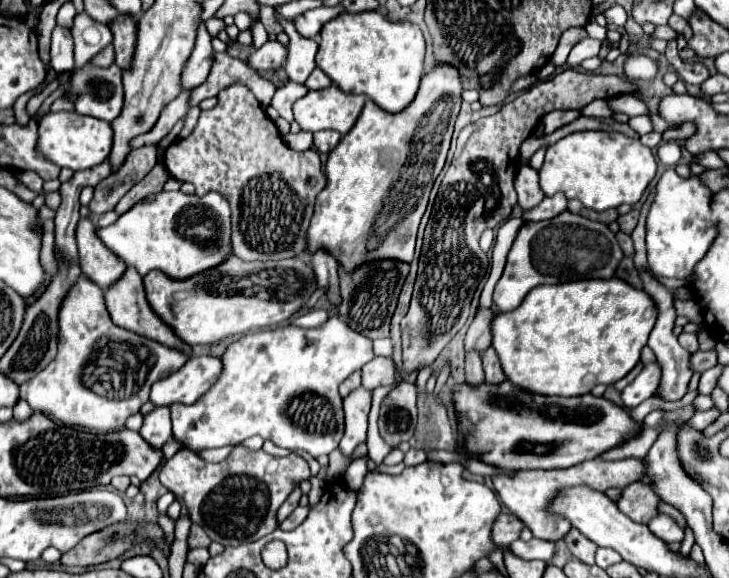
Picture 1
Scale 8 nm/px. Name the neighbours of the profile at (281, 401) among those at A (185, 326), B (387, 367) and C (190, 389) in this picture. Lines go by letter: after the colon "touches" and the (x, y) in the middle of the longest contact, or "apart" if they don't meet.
A: touches (262, 329)
B: touches (367, 362)
C: touches (206, 392)

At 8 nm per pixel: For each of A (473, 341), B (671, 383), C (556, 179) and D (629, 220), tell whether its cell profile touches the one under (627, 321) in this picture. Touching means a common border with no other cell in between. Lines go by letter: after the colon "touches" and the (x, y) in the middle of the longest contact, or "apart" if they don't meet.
A: touches (489, 326)
B: touches (657, 312)
C: apart
D: apart

